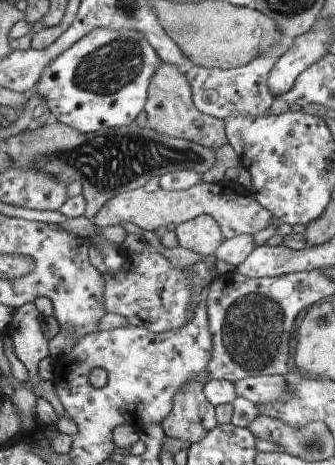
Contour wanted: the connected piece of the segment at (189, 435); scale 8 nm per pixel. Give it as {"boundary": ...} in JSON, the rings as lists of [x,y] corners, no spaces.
{"boundary":[[[194,379],[175,396],[175,405],[171,414],[161,423],[165,436],[193,444],[208,435],[200,419],[200,409],[204,407],[204,403],[208,405],[203,392],[204,386],[200,379]]]}

